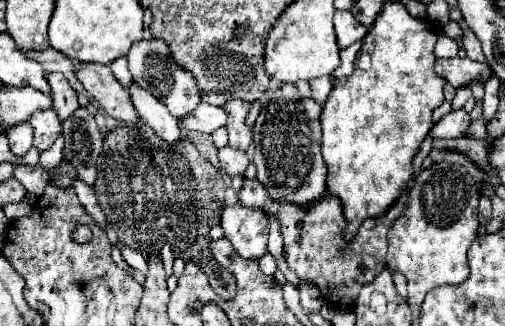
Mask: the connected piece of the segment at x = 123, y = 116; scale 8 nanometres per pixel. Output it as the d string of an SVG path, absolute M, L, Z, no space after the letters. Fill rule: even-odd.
M84 63L76 69L76 75L88 95L114 119L126 123L128 127L136 127L140 117L130 101L130 93L116 81L108 65L100 63Z

